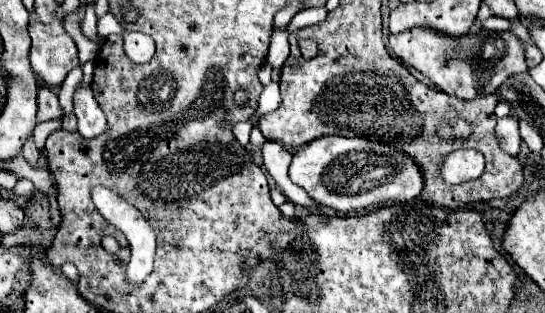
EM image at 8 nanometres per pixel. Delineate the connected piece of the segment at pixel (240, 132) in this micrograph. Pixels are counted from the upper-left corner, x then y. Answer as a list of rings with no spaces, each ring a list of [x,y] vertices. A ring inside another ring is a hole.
[[[246,120],[246,122],[238,122],[238,124],[234,124],[234,128],[232,128],[232,132],[234,132],[236,140],[238,140],[242,146],[246,146],[246,144],[248,144],[250,130],[252,130],[252,124],[250,124],[250,120]]]

